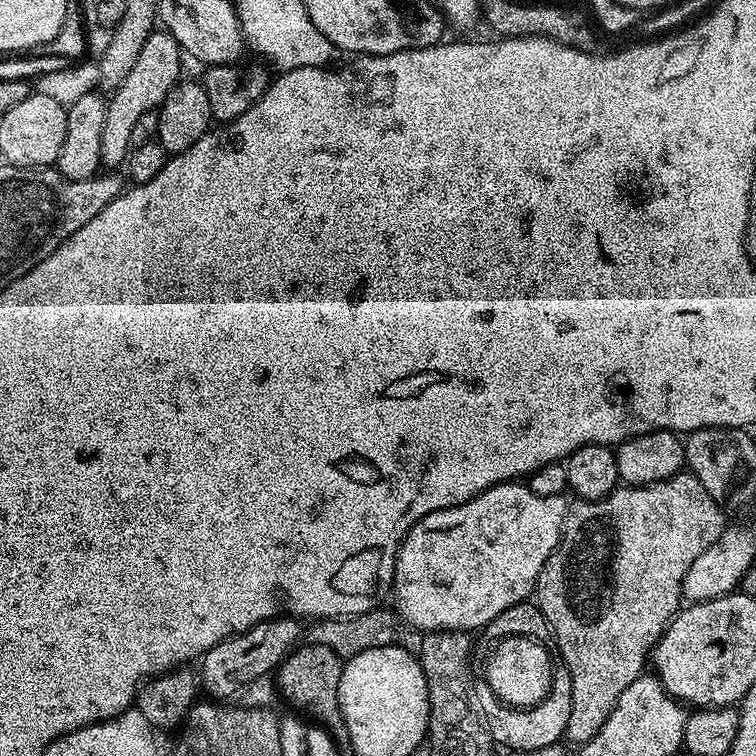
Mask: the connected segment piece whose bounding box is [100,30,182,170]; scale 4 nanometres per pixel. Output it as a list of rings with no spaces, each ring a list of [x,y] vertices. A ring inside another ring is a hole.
[[[153,30],[150,38],[142,45],[142,51],[138,53],[138,59],[130,74],[117,88],[107,97],[106,122],[102,122],[102,150],[100,151],[100,162],[105,169],[116,170],[127,161],[128,153],[133,147],[132,135],[134,126],[142,114],[154,112],[159,109],[160,104],[170,94],[170,90],[182,79],[180,73],[180,59],[182,53],[180,43],[172,35],[163,30]]]

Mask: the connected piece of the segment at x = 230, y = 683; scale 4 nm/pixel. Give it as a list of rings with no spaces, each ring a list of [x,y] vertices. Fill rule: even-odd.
[[[289,615],[275,616],[273,620],[267,620],[250,630],[218,642],[218,646],[205,652],[199,661],[201,664],[200,668],[198,667],[198,680],[203,691],[205,688],[212,695],[209,697],[228,702],[238,689],[246,686],[253,678],[275,673],[285,656],[297,647],[300,640],[300,624],[299,619]]]

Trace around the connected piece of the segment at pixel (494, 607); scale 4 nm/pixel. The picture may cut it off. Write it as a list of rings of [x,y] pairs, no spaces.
[[[509,482],[507,484],[495,484],[492,488],[487,488],[485,492],[479,492],[474,498],[470,498],[466,502],[462,502],[458,506],[450,506],[446,510],[438,510],[437,512],[431,512],[426,514],[426,518],[422,518],[417,524],[414,525],[411,530],[404,535],[404,541],[400,544],[399,550],[396,551],[396,573],[392,579],[391,595],[396,596],[396,604],[394,604],[395,611],[399,612],[400,616],[407,624],[412,624],[414,627],[419,628],[421,632],[435,632],[437,634],[443,634],[445,632],[468,632],[473,630],[472,628],[480,628],[480,630],[487,629],[490,622],[494,622],[494,618],[498,618],[498,614],[502,614],[502,610],[510,610],[510,606],[515,604],[523,604],[535,593],[536,579],[538,574],[542,570],[542,566],[546,566],[546,562],[550,558],[550,554],[560,544],[560,535],[564,533],[564,519],[568,516],[569,501],[564,496],[539,496],[529,490],[527,483],[524,482]]]

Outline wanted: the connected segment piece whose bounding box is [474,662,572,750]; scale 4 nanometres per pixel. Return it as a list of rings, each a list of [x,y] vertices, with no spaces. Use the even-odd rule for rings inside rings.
[[[563,662],[555,665],[552,691],[544,700],[538,701],[532,707],[507,707],[493,697],[491,689],[487,686],[481,686],[477,692],[475,689],[474,696],[478,701],[479,711],[486,721],[486,727],[492,733],[493,741],[499,747],[501,744],[501,749],[539,750],[542,746],[560,744],[565,739],[572,713],[572,679],[570,670]],[[478,699],[480,699],[480,704]]]

